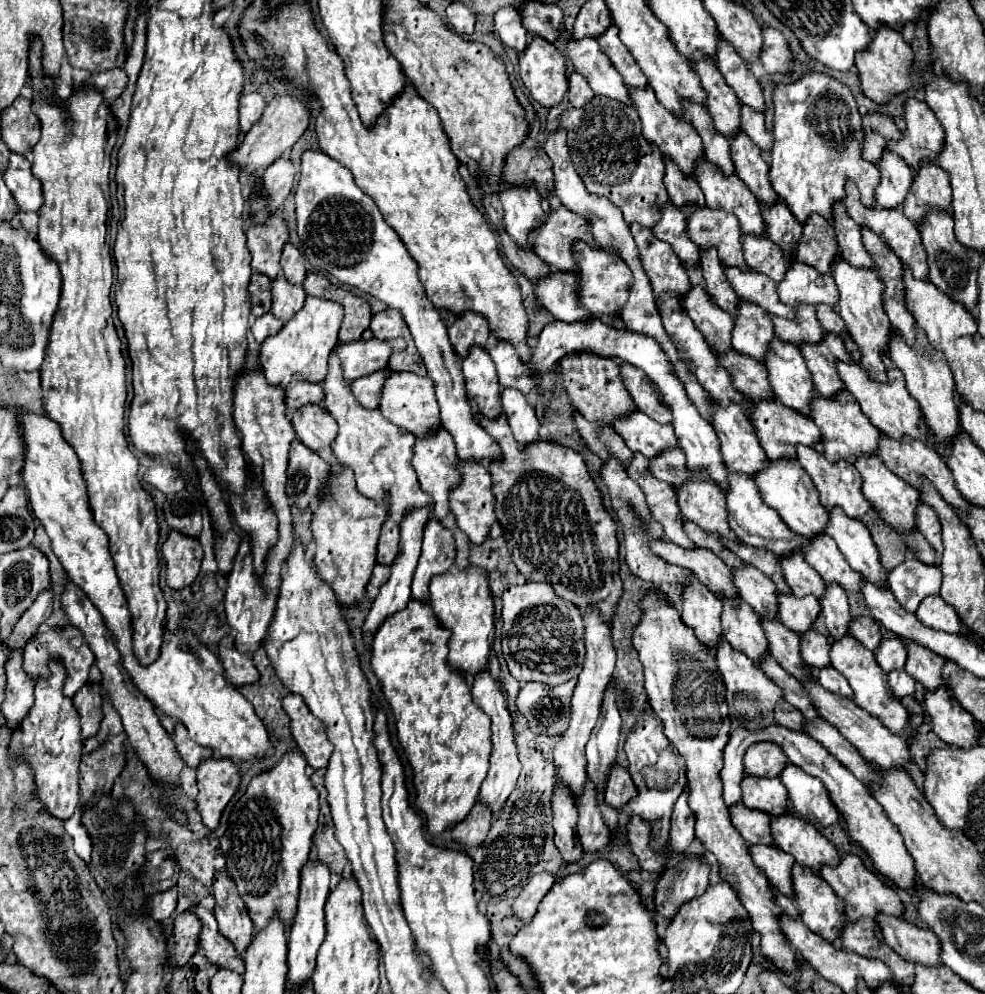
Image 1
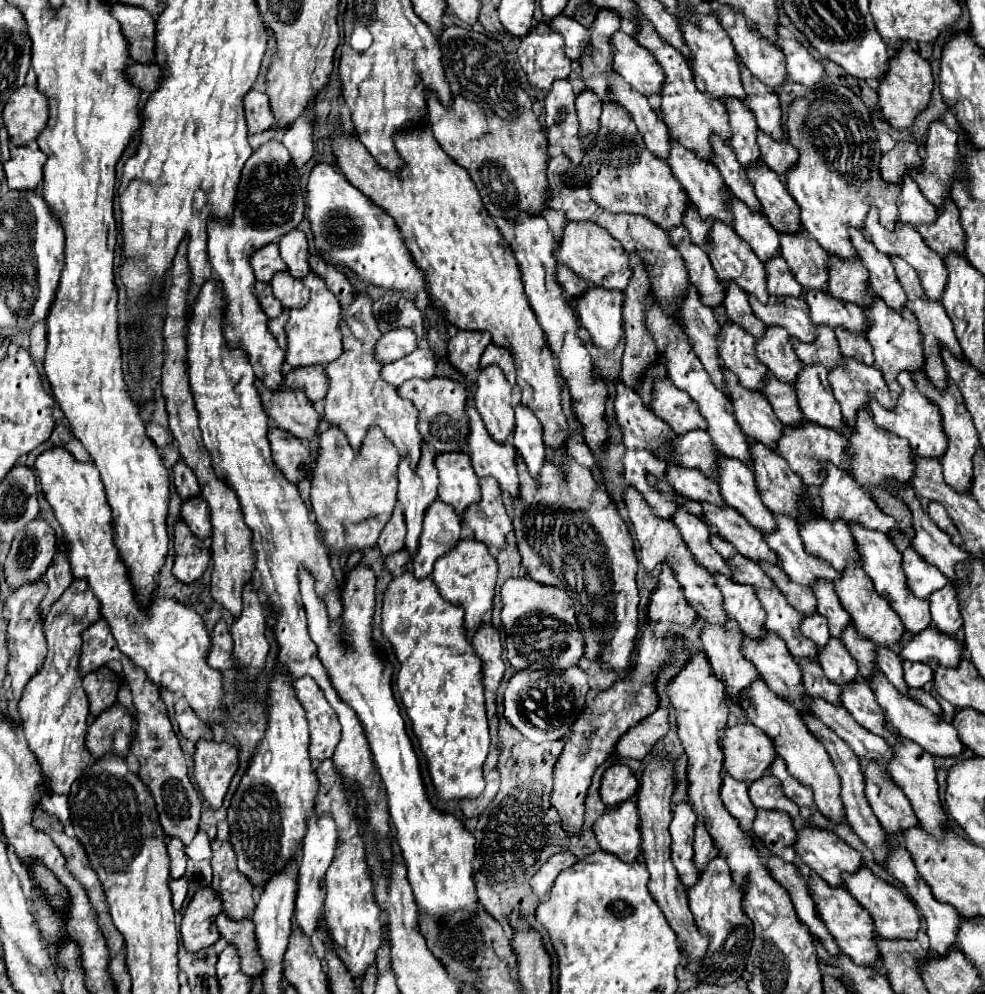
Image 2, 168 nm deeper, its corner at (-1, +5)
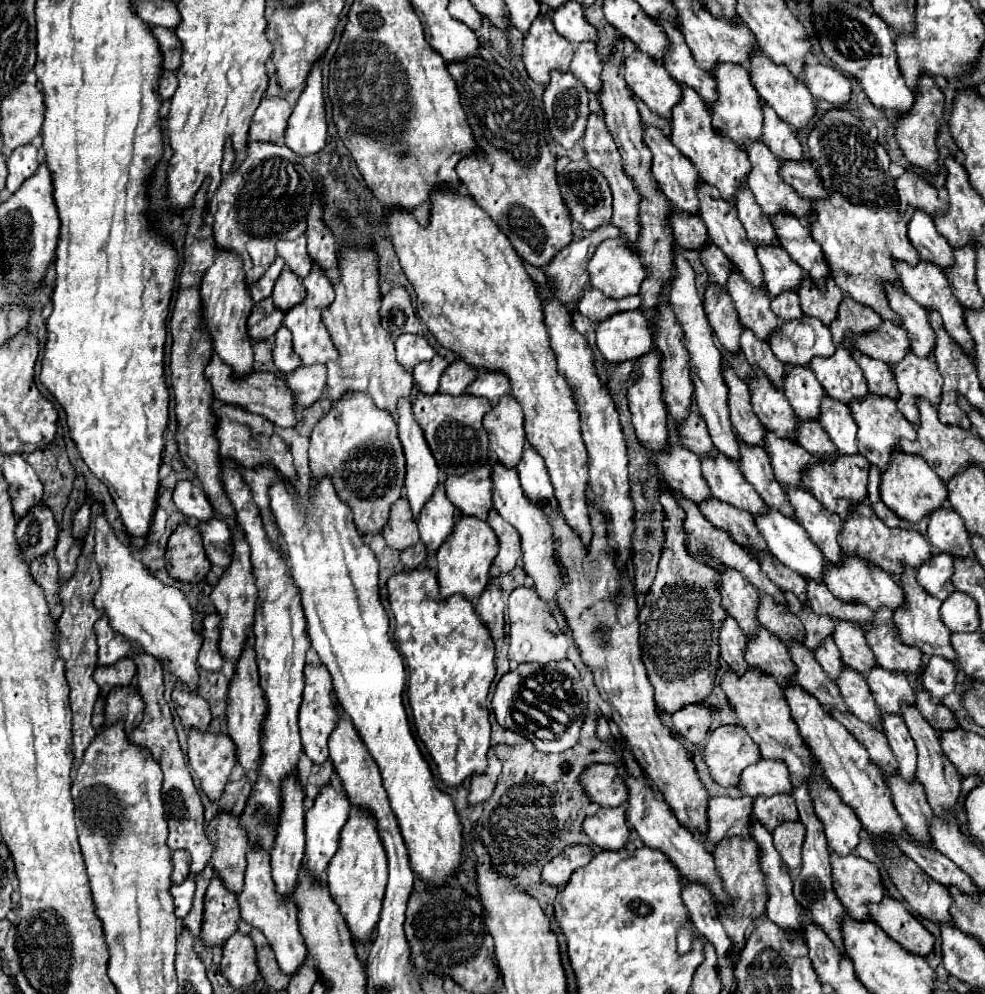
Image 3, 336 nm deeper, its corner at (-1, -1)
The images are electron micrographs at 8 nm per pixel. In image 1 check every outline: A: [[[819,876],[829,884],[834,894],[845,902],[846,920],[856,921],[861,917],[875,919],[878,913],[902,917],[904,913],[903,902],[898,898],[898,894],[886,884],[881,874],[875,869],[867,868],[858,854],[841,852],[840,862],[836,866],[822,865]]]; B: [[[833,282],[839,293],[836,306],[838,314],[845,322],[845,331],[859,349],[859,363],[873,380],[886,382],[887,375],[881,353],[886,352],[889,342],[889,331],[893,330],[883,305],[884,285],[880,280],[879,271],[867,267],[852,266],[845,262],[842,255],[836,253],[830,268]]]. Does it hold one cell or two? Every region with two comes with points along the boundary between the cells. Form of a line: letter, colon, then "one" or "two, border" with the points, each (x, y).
A: one
B: one

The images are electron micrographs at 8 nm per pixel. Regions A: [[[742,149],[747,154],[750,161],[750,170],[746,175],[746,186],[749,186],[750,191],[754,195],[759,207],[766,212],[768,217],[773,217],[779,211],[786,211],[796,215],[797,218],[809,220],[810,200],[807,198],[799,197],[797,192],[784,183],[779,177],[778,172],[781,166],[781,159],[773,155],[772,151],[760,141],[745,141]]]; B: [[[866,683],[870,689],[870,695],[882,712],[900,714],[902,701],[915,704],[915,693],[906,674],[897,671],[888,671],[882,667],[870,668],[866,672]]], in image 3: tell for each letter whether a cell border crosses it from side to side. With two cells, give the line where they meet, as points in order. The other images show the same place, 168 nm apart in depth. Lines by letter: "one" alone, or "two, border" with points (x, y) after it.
A: one
B: one

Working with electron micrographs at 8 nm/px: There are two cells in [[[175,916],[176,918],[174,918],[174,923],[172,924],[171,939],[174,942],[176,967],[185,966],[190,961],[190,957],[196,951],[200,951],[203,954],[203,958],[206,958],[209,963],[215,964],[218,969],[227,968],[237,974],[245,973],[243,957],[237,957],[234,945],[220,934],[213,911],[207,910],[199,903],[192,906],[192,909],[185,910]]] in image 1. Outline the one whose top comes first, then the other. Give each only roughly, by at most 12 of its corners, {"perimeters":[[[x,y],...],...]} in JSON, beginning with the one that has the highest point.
{"perimeters":[[[199,904],[199,951],[217,968],[245,973],[243,957],[219,932],[213,911]],[[192,909],[175,915],[176,967],[199,951],[200,920]]]}

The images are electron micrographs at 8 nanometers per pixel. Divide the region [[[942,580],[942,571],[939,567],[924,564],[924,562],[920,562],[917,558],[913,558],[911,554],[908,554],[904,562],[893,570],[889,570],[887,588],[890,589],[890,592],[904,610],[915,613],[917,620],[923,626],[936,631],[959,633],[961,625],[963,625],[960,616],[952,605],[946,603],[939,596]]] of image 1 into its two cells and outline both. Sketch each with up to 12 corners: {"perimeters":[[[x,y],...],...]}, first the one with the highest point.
{"perimeters":[[[908,554],[889,570],[887,588],[904,610],[916,613],[939,595],[939,567]],[[939,595],[924,598],[915,616],[923,626],[959,633],[955,608]]]}

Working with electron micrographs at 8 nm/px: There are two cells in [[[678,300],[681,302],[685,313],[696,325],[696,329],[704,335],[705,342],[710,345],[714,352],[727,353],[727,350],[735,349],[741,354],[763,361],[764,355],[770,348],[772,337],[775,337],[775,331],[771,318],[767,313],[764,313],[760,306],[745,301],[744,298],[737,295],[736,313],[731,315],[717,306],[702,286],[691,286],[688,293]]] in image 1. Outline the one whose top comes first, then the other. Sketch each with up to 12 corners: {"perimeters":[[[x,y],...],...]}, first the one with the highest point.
{"perimeters":[[[702,286],[678,300],[714,352],[733,349],[733,315]],[[737,295],[731,344],[763,361],[775,331],[760,306]]]}

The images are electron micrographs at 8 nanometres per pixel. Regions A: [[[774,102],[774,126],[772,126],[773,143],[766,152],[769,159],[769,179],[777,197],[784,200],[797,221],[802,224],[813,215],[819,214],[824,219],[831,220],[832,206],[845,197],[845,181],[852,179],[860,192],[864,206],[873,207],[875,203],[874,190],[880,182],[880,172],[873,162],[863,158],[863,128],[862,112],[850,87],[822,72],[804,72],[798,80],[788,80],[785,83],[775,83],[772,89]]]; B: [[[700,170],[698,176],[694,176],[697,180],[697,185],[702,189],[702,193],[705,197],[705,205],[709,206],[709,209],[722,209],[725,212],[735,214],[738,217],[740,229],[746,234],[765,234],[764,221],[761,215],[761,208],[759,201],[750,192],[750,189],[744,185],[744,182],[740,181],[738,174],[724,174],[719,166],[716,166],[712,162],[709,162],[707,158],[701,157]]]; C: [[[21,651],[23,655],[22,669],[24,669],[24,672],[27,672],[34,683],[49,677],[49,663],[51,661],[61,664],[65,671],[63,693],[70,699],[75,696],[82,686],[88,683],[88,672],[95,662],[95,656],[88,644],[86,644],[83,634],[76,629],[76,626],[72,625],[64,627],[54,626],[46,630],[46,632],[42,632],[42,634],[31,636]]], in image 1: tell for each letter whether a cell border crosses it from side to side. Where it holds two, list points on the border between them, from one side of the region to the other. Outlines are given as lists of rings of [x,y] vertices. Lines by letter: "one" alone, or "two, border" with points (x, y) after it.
A: one
B: one
C: one

